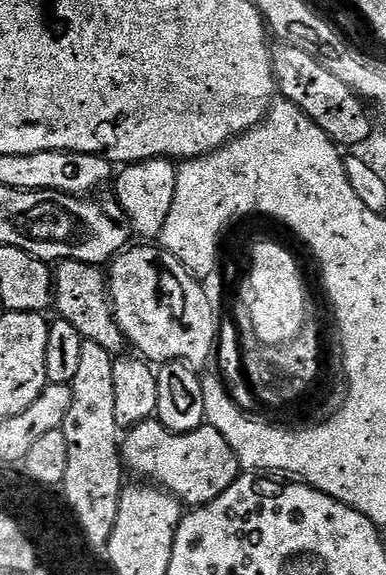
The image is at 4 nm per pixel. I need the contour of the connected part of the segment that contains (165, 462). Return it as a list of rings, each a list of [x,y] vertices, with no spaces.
[[[158,419],[126,430],[121,441],[121,456],[126,468],[139,476],[136,478],[166,489],[187,507],[198,507],[217,499],[241,473],[235,453],[215,429],[204,427],[191,433],[170,433]]]

